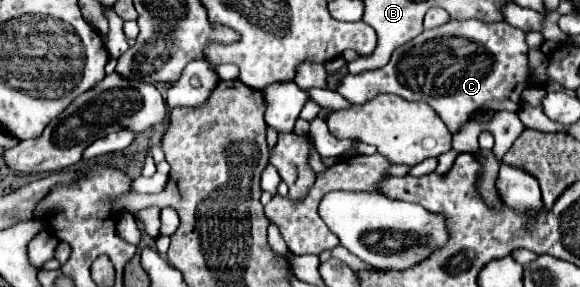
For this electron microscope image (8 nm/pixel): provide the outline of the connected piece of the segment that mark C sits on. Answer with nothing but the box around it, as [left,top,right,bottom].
[336,19,534,133]

